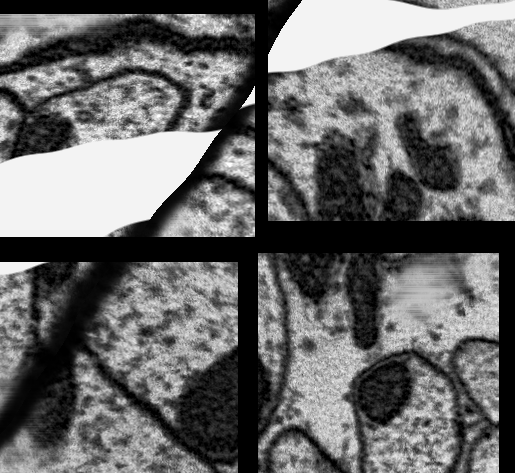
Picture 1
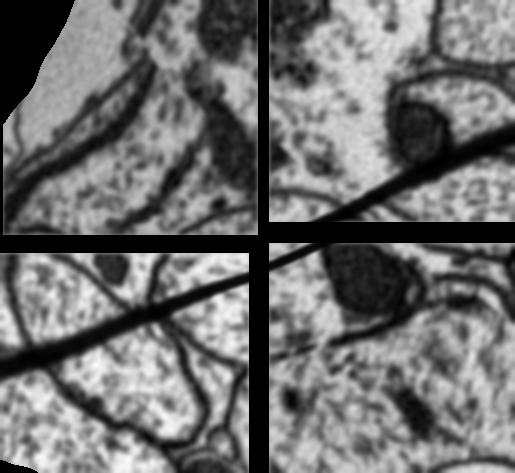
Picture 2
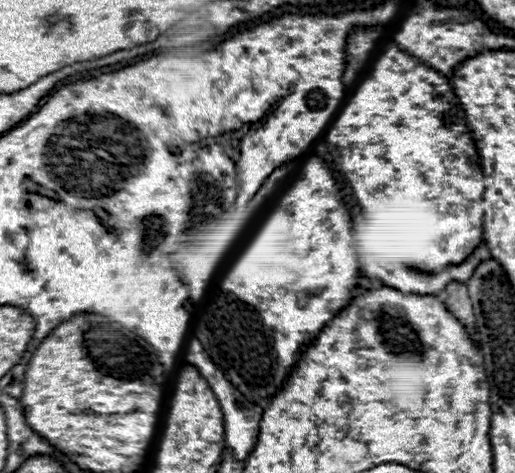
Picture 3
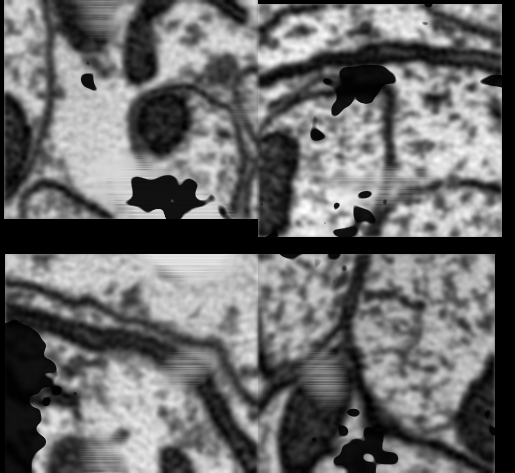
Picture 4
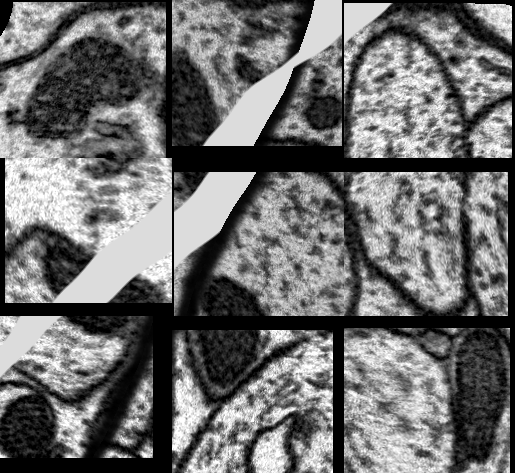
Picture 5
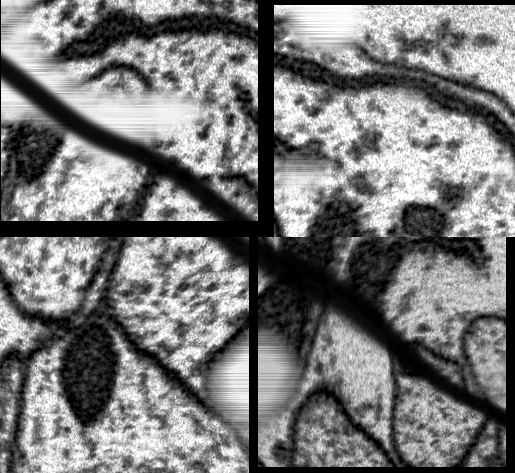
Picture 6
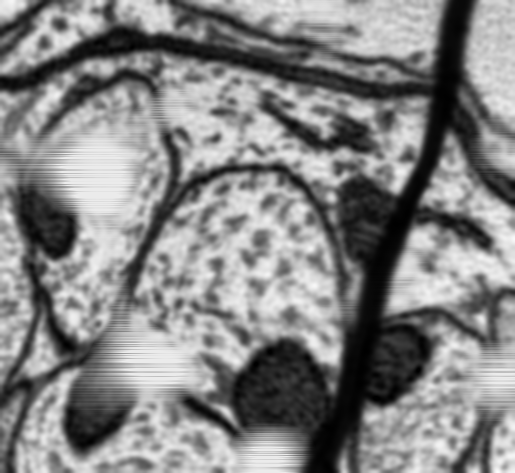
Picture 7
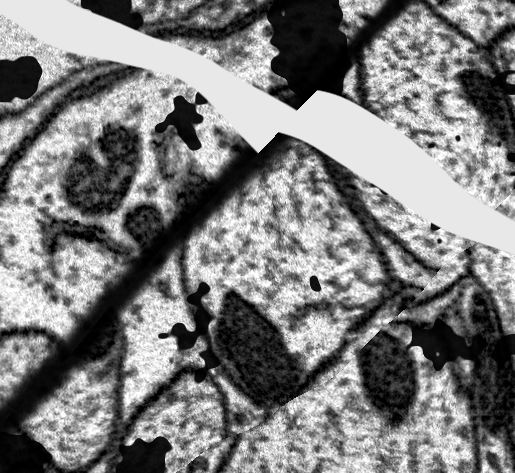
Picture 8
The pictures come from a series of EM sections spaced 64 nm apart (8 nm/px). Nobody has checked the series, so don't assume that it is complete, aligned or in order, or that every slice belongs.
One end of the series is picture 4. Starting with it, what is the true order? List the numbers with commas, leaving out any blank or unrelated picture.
4, 7, 6, 1, 8, 3, 2, 5

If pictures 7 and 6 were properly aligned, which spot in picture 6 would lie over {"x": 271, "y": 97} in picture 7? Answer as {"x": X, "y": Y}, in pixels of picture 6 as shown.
{"x": 243, "y": 85}

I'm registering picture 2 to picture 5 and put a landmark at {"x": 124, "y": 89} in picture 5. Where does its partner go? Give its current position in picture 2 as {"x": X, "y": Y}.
{"x": 221, "y": 42}

